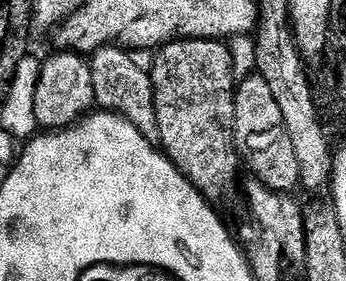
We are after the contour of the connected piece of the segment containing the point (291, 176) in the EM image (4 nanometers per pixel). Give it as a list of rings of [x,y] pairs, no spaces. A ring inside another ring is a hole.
[[[250,74],[245,81],[236,85],[233,93],[233,105],[235,114],[233,116],[233,147],[240,163],[249,167],[249,172],[258,184],[265,184],[273,192],[282,194],[292,193],[301,183],[299,174],[299,158],[295,158],[295,150],[289,141],[289,135],[283,122],[283,114],[279,111],[279,102],[271,95],[271,86],[263,82],[263,78],[256,74]]]

